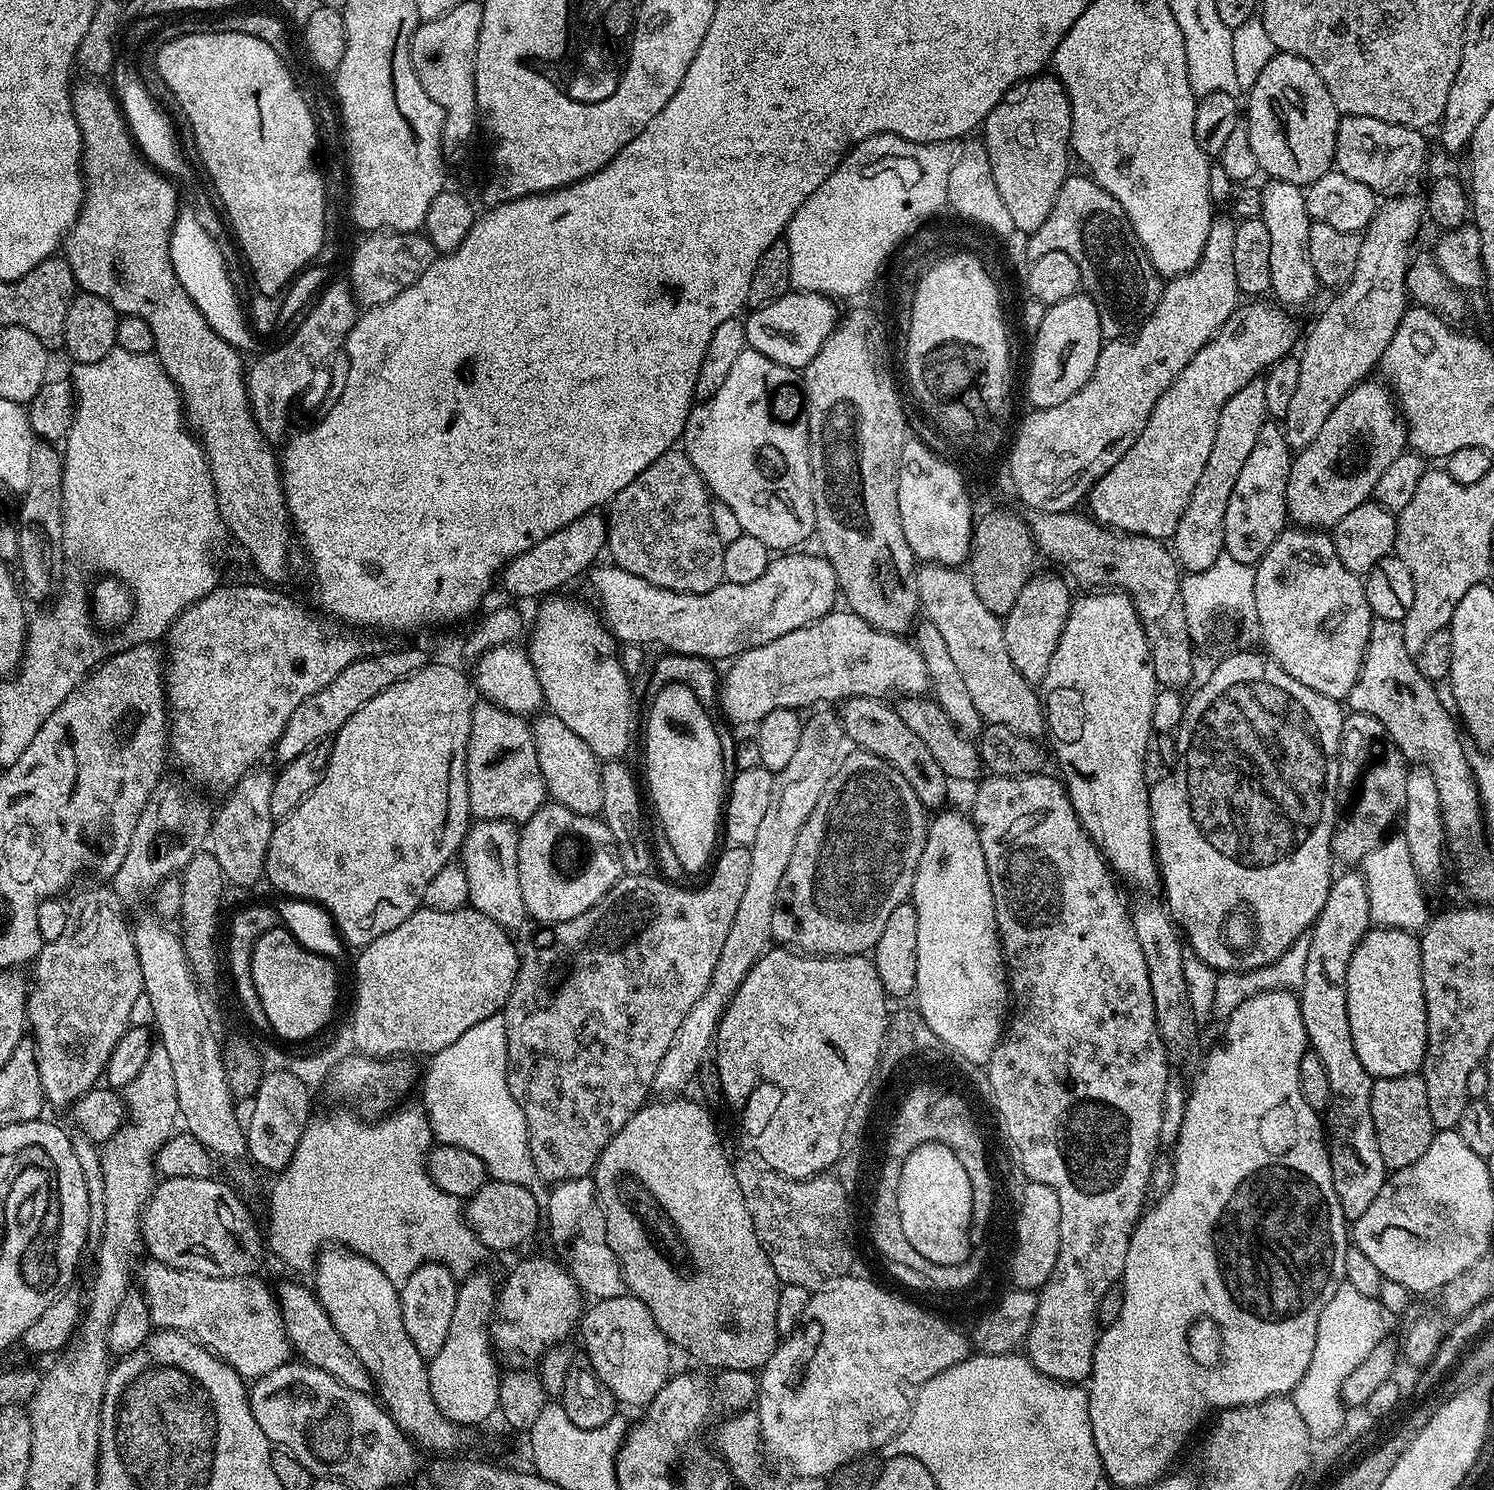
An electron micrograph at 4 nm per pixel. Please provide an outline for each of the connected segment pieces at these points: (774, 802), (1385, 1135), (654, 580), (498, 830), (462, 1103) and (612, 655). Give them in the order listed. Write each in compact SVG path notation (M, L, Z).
M835 711L820 712L809 720L807 717L803 725L802 738L798 738L798 750L790 757L790 763L775 773L772 781L770 806L766 806L766 815L763 816L762 823L758 826L758 834L750 845L750 879L746 882L746 891L738 901L738 911L734 914L730 934L726 934L722 954L718 954L718 966L714 966L710 986L706 986L702 998L698 998L698 1002L690 1006L690 1014L682 1018L682 1026L678 1026L674 1042L670 1042L662 1062L658 1062L658 1070L654 1074L654 1088L657 1093L683 1093L680 1091L695 1078L696 1071L704 1064L704 1059L707 1056L709 1059L710 1049L716 1039L716 1027L720 1025L728 1003L734 998L738 986L742 986L746 974L770 947L774 902L778 898L782 874L786 874L786 866L790 866L794 842L798 842L802 826L806 826L814 806L818 806L818 798L822 798L822 790L826 790L828 779L836 770L842 756L840 747L846 744L841 717Z
M1423 1075L1373 1079L1370 1090L1370 1118L1374 1118L1378 1154L1382 1154L1385 1169L1405 1168L1418 1162L1418 1158L1426 1154L1434 1135L1430 1101L1426 1099L1426 1082Z
M670 450L662 454L626 490L619 492L610 501L606 512L608 522L607 555L616 567L650 582L656 588L665 588L675 592L690 594L706 594L706 590L714 590L719 584L725 583L722 570L724 546L714 530L714 518L710 518L710 510L714 503L713 497L704 483L702 474L690 462L690 458L682 450Z
M476 820L458 853L468 883L468 904L509 930L522 927L526 921L522 886L518 882L519 841L517 825L511 820Z
M503 1015L482 1018L478 1026L470 1026L470 1030L466 1030L466 1034L458 1038L458 1042L437 1052L427 1064L422 1107L428 1117L428 1124L432 1127L433 1137L441 1144L453 1144L456 1148L470 1150L470 1154L478 1154L478 1158L482 1158L482 1162L488 1167L491 1179L510 1182L530 1191L538 1187L542 1181L530 1154L526 1114L522 1114L522 1106L514 1102L514 1094L510 1094L508 1085L508 1043Z
M552 594L539 601L540 609L536 612L536 621L531 621L527 633L526 651L534 666L534 674L538 674L538 682L542 686L544 704L553 716L562 718L586 746L601 761L607 762L623 757L632 736L632 688L630 677L624 673L620 665L618 641L608 631L599 611L591 603L579 604L564 594Z

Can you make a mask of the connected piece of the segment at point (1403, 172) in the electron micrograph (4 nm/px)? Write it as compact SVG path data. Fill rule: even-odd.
M1341 116L1336 135L1335 171L1346 174L1346 178L1354 178L1354 182L1362 182L1362 186L1370 186L1370 190L1374 193L1385 192L1383 195L1388 198L1407 193L1408 184L1414 183L1423 174L1424 163L1428 160L1428 144L1424 141L1424 136L1425 133L1419 128L1382 122L1382 118Z

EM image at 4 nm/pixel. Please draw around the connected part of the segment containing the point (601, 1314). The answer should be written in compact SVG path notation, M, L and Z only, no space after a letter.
M631 1294L598 1300L591 1306L593 1308L583 1313L578 1325L579 1335L584 1335L583 1355L589 1366L621 1405L640 1408L656 1395L659 1397L674 1372L674 1348L662 1330L658 1330L654 1314L650 1314L644 1303Z

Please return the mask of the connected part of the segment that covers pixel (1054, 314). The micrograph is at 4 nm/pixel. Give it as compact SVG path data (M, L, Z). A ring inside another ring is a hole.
M1077 294L1057 304L1047 305L1042 326L1031 337L1032 361L1028 364L1028 400L1033 409L1058 406L1058 402L1066 402L1070 394L1078 394L1082 386L1094 374L1098 354L1103 350L1106 337L1102 334L1102 322L1098 318L1098 306L1087 294Z

